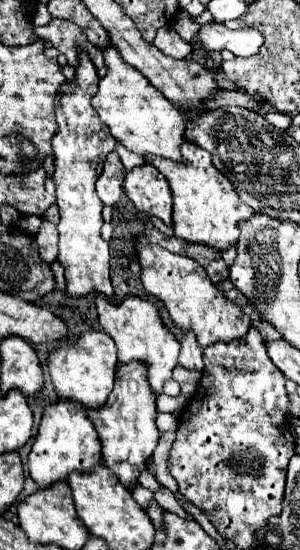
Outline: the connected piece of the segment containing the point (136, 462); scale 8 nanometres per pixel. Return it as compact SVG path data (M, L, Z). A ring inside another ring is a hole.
M144 361L120 363L108 401L98 409L88 409L88 417L102 443L102 463L112 469L126 487L134 485L138 481L138 473L146 469L146 461L160 439L160 431L156 427L156 395L148 385Z

